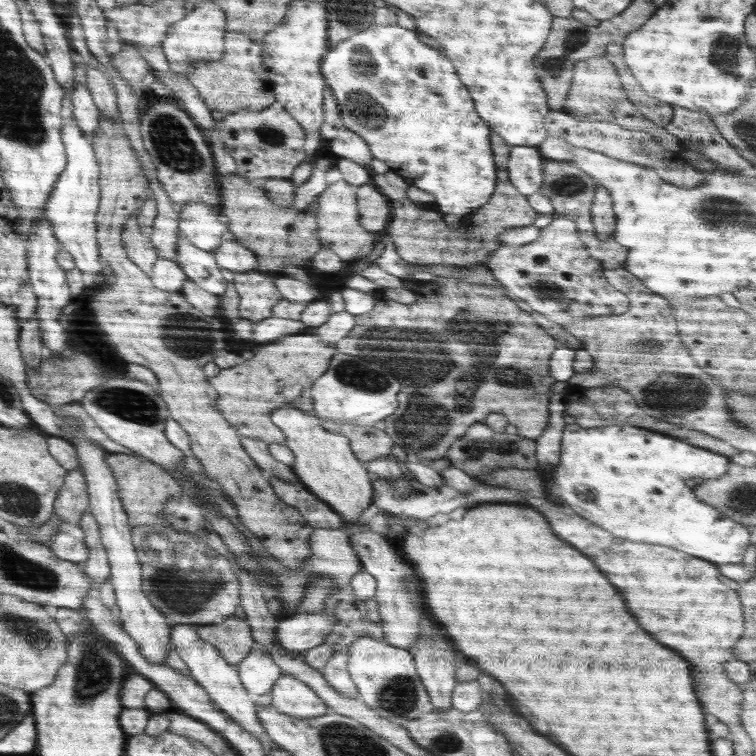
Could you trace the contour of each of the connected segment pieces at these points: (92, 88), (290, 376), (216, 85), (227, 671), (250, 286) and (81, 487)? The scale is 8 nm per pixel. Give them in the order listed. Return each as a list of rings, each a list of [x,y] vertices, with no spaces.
[[[88,66],[85,76],[87,89],[91,92],[94,104],[99,108],[100,114],[112,117],[122,124],[117,106],[117,92],[110,87],[104,74],[99,69]]]
[[[294,334],[282,338],[280,342],[268,344],[260,348],[260,352],[252,360],[220,370],[218,376],[208,378],[207,381],[218,393],[215,408],[241,438],[256,438],[268,444],[284,444],[286,435],[270,420],[271,410],[282,404],[292,404],[298,410],[312,412],[310,388],[316,382],[316,378],[324,374],[334,354],[334,346],[320,342],[320,338],[314,334]]]
[[[225,33],[224,54],[220,60],[195,60],[191,62],[188,80],[197,88],[209,109],[222,112],[239,110],[264,110],[276,102],[272,93],[267,68],[263,64],[262,42],[252,42],[244,34]]]
[[[173,625],[170,640],[171,644],[175,646],[175,651],[190,669],[191,676],[200,686],[204,687],[204,690],[207,690],[215,705],[223,710],[226,715],[230,715],[230,718],[239,722],[243,726],[243,730],[250,731],[260,743],[262,738],[266,740],[267,734],[256,714],[255,698],[250,696],[241,683],[237,666],[226,662],[226,659],[213,644],[198,637],[196,626]]]
[[[244,272],[234,278],[234,284],[240,294],[240,314],[252,322],[270,318],[274,304],[282,298],[274,280],[260,272]]]
[[[83,468],[67,471],[64,483],[56,495],[53,510],[62,522],[79,524],[82,515],[89,508],[89,494]]]

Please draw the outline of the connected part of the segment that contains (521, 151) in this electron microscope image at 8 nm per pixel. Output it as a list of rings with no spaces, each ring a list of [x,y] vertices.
[[[513,146],[508,159],[510,182],[520,194],[535,193],[543,181],[544,157],[535,147]]]

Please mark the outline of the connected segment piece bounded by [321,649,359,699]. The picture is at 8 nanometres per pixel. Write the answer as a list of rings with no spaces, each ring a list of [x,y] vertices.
[[[346,650],[334,652],[321,669],[324,678],[348,698],[359,698],[359,692],[347,669],[349,654]]]

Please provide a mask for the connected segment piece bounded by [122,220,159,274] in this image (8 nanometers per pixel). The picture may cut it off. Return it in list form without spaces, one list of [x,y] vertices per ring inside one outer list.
[[[130,220],[124,227],[122,240],[126,244],[128,258],[140,266],[140,270],[150,274],[159,254],[156,254],[157,248],[142,234],[140,227],[136,220]]]

